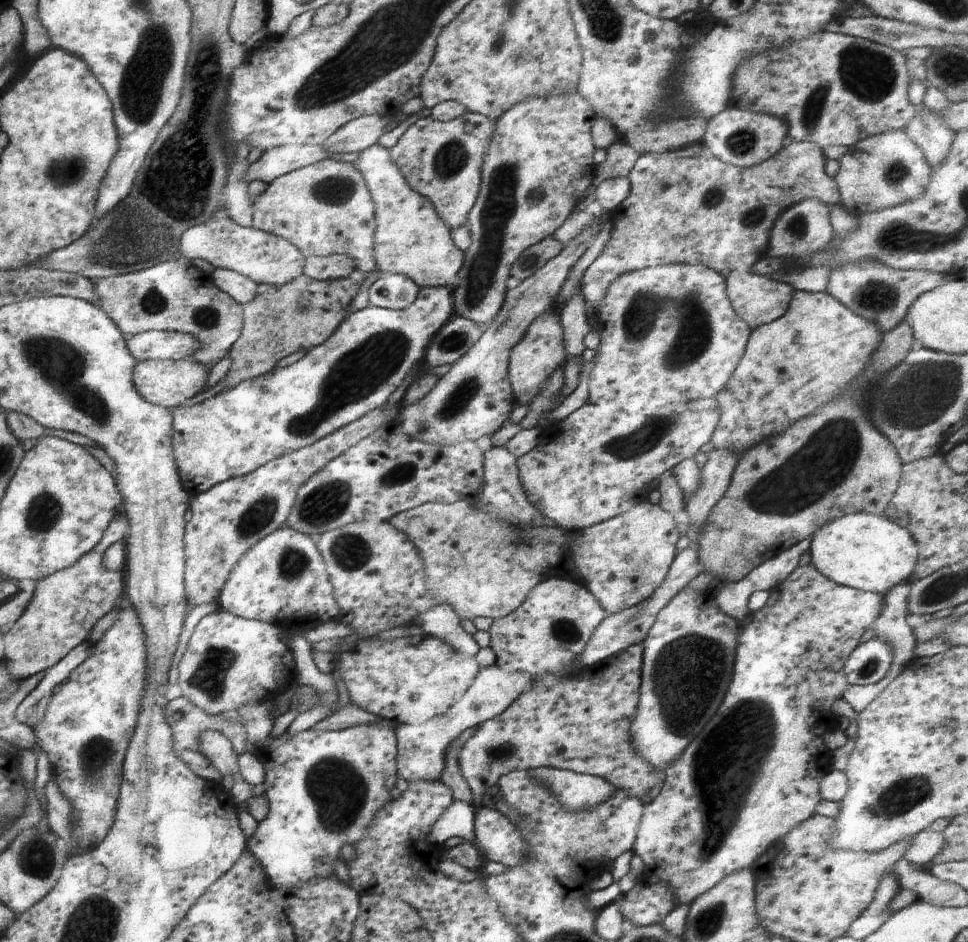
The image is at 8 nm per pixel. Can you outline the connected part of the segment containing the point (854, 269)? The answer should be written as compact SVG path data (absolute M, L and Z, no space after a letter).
M850 261L840 266L834 265L829 274L826 292L854 314L876 323L882 333L899 325L906 318L912 303L922 293L939 287L944 282L944 275L940 272L897 269L880 261Z

